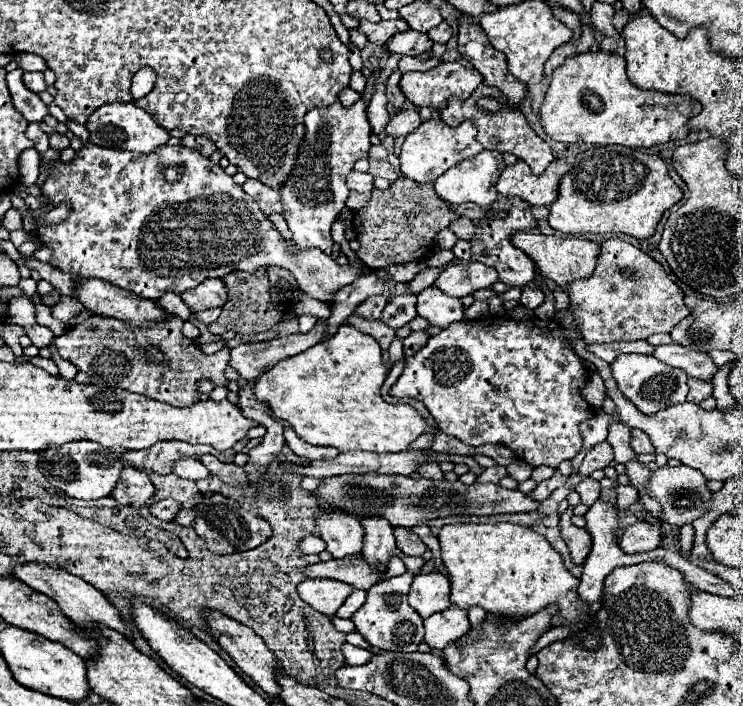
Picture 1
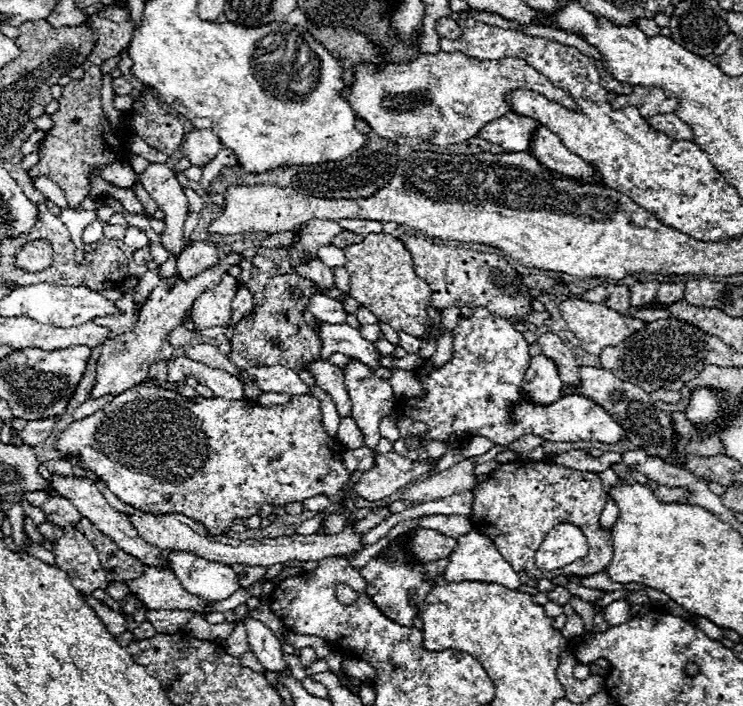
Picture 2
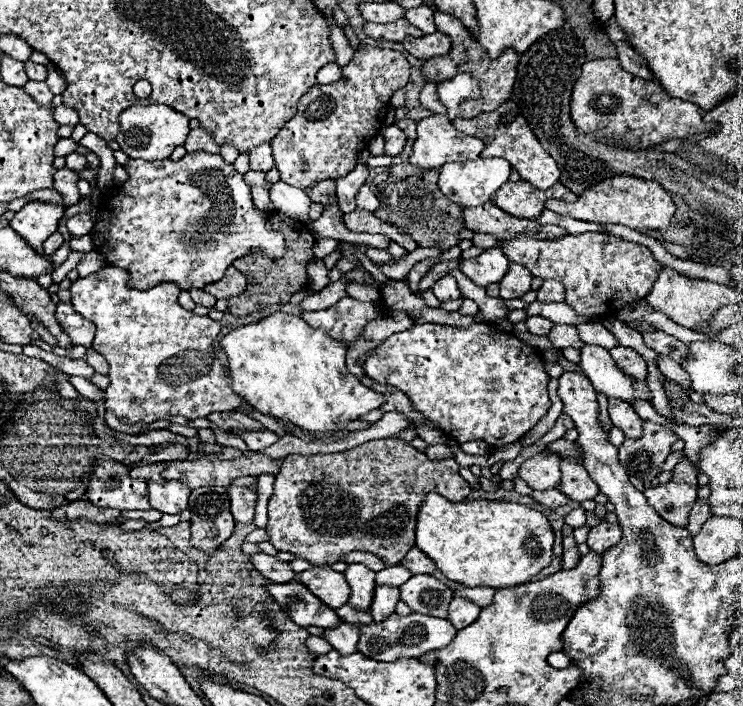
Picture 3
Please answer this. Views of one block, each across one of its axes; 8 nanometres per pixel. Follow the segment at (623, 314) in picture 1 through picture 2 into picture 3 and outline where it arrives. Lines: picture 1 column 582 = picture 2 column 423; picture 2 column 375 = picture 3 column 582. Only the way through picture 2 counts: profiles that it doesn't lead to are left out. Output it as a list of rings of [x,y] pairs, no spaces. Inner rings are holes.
[[[584,232],[580,236],[560,236],[556,240],[536,240],[532,236],[516,236],[498,240],[498,246],[512,262],[528,266],[532,276],[544,280],[556,278],[566,288],[566,304],[578,314],[606,314],[612,318],[620,306],[634,298],[644,298],[658,278],[662,266],[654,260],[646,246],[622,240],[612,234]]]

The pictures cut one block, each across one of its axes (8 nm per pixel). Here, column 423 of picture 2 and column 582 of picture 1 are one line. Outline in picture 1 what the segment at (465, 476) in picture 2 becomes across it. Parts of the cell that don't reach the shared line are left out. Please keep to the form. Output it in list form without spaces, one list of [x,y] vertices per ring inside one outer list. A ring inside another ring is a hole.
[[[584,478],[584,480],[576,486],[576,492],[580,494],[582,504],[592,506],[592,504],[598,500],[598,496],[600,496],[600,482],[596,482],[596,480],[592,480],[592,478]]]

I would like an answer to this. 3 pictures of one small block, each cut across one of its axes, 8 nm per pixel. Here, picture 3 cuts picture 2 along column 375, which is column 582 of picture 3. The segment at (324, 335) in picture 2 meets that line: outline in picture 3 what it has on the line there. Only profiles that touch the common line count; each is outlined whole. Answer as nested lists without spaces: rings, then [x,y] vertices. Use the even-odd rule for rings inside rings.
[[[584,344],[580,348],[580,354],[580,368],[586,372],[596,392],[604,392],[608,398],[620,398],[624,402],[630,402],[632,398],[650,400],[648,384],[624,376],[606,348]]]

